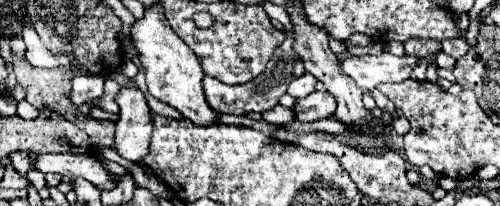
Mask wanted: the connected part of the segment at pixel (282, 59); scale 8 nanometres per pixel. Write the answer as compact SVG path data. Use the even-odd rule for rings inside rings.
M284 29L286 33L286 39L280 47L276 47L272 59L268 61L268 67L266 71L256 77L252 83L244 83L244 85L226 85L214 77L204 77L204 93L206 93L206 99L208 99L208 105L214 109L214 111L220 111L220 113L230 113L230 115L246 115L250 111L258 111L258 113L264 113L272 107L278 105L278 99L286 93L288 89L288 83L300 75L304 75L304 63L300 63L296 51L294 51L294 31L290 29Z

